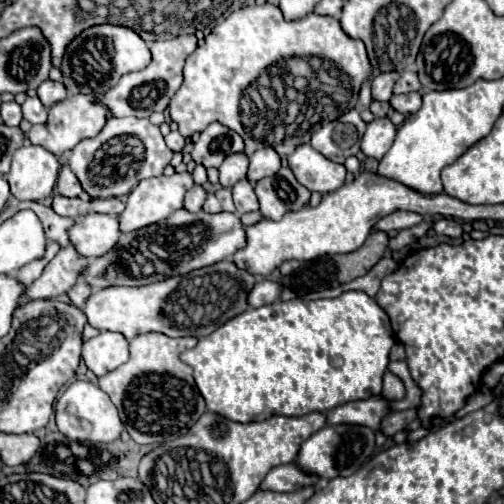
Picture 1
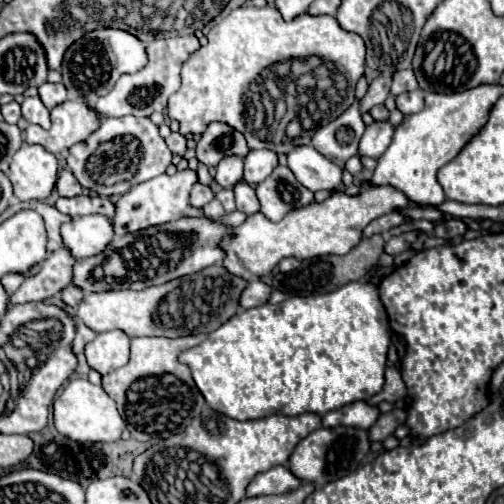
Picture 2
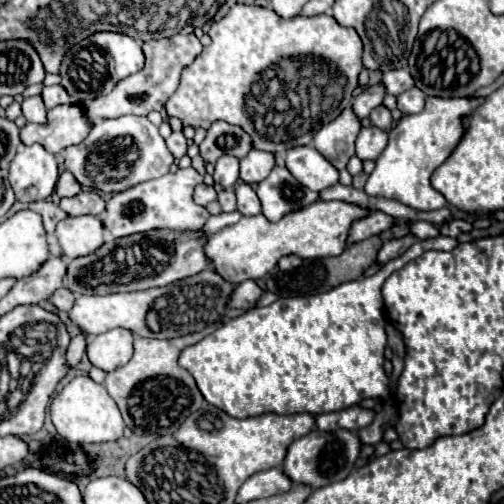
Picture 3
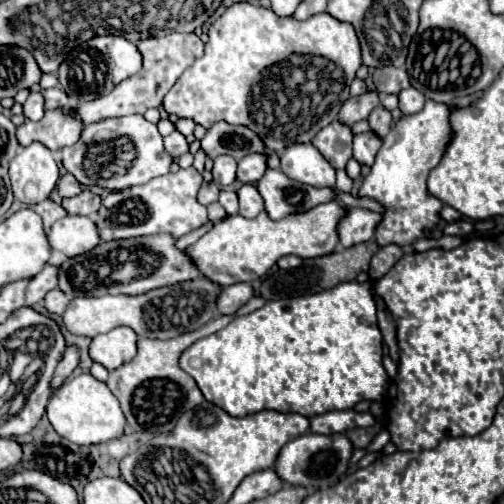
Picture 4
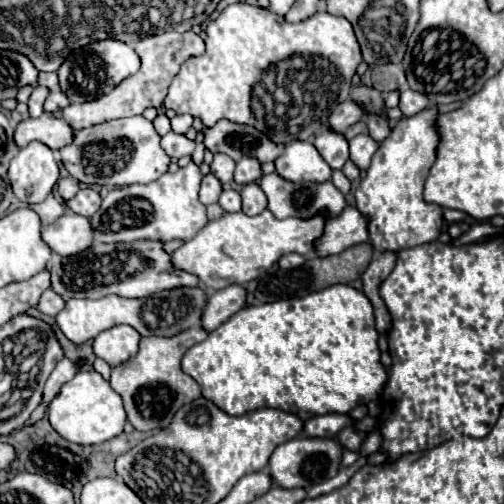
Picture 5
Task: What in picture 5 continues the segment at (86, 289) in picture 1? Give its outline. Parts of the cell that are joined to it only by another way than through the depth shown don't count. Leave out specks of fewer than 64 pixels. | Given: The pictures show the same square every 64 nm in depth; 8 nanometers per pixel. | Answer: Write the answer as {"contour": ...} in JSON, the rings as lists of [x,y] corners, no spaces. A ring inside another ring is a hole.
{"contour":[[[46,290],[46,292],[40,296],[36,308],[38,308],[38,312],[42,312],[42,314],[46,314],[46,316],[56,316],[56,314],[64,308],[64,300],[62,300],[56,292]]]}

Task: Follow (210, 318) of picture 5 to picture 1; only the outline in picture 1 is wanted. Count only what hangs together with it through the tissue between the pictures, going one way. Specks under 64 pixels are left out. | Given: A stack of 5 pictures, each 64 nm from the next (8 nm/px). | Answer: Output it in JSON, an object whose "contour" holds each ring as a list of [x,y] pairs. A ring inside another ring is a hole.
{"contour":[[[258,280],[252,288],[252,292],[248,294],[248,304],[252,308],[260,308],[264,304],[272,304],[276,302],[278,294],[280,294],[282,286],[278,282],[270,282],[270,280]]]}

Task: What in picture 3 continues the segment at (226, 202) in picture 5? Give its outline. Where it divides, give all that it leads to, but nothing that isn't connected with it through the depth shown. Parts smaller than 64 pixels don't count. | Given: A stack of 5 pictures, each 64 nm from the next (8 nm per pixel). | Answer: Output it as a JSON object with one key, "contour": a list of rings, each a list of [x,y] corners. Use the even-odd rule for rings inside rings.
{"contour":[[[228,188],[228,190],[222,190],[218,194],[218,202],[222,206],[224,212],[234,212],[236,210],[236,196],[234,196],[234,188]]]}

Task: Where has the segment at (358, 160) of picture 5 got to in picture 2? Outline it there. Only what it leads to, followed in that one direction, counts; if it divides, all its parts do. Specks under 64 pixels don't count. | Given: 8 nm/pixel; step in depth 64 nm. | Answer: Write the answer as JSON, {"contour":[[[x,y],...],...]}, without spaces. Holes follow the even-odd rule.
{"contour":[[[372,122],[370,126],[366,126],[364,136],[360,138],[358,156],[370,156],[378,160],[392,142],[392,134],[394,128],[390,126],[390,122]]]}

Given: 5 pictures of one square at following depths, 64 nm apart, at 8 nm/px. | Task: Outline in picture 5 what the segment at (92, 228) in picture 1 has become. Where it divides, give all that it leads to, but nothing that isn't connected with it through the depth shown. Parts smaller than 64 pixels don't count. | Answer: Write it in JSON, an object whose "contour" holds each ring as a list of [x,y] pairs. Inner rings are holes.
{"contour":[[[68,212],[42,228],[42,240],[60,256],[74,256],[92,246],[92,226],[84,216]]]}

